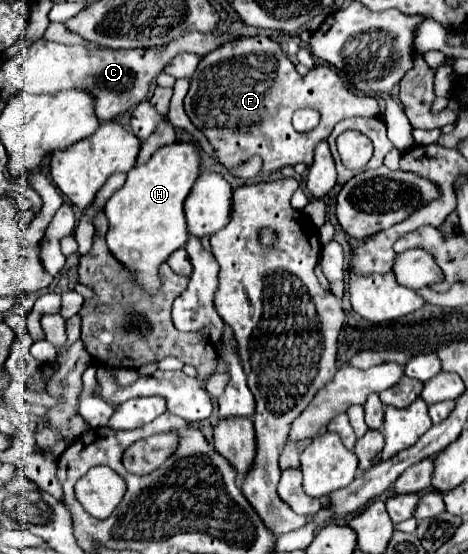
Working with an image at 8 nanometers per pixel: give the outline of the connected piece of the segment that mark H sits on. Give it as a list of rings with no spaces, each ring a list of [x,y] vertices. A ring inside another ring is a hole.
[[[174,142],[162,146],[144,164],[128,172],[126,184],[106,202],[106,218],[110,230],[106,242],[110,252],[126,268],[136,270],[136,280],[146,292],[160,288],[158,266],[190,238],[184,220],[184,198],[200,176],[200,150],[194,142]]]

